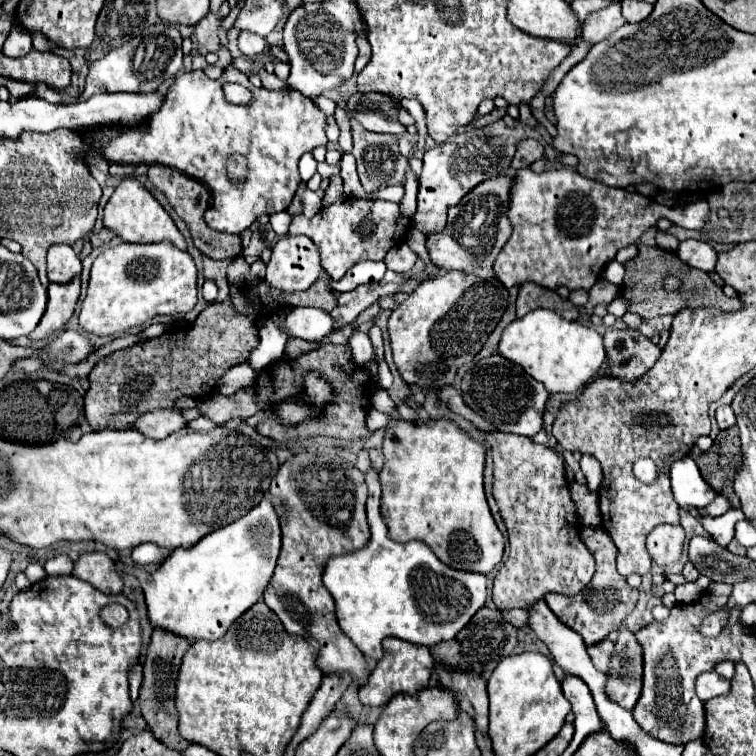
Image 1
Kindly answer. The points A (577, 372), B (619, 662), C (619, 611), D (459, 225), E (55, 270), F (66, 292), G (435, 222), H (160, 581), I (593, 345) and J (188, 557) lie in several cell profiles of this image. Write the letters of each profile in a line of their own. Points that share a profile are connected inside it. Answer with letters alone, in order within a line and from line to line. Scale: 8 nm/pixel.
A I
B
C
D
E
F
G
H J

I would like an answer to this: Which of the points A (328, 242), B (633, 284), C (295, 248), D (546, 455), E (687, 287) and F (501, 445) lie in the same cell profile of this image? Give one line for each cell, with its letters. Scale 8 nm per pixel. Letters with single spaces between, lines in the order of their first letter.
A
B E
C
D F

